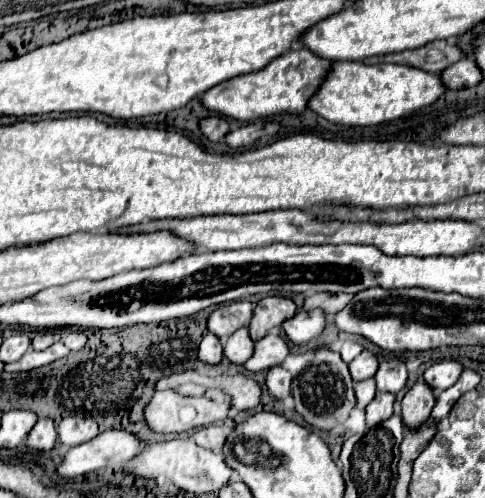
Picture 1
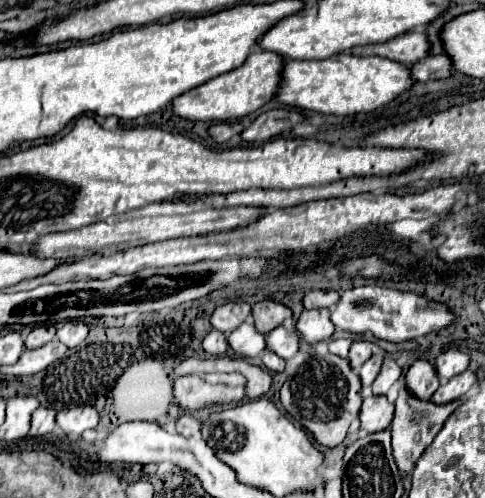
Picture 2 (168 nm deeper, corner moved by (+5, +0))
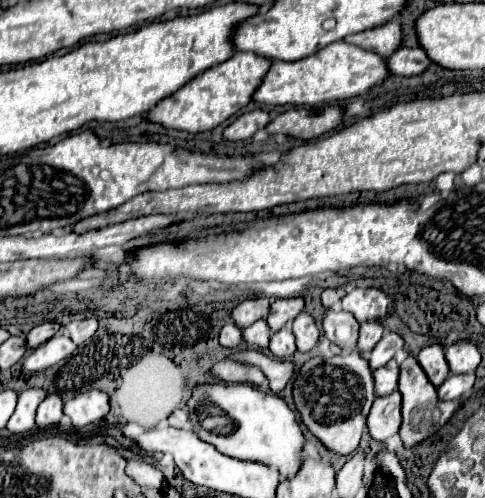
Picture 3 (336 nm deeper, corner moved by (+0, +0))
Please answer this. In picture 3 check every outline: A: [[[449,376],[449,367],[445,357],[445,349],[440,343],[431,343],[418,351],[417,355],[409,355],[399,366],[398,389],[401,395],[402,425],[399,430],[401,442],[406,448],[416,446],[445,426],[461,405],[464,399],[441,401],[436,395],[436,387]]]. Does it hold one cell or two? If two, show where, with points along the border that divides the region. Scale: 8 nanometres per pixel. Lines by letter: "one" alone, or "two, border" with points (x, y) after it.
A: two, border (416, 355), (416, 360), (425, 376), (435, 387)

